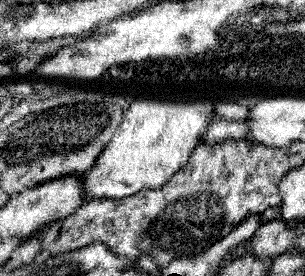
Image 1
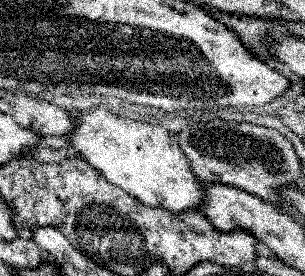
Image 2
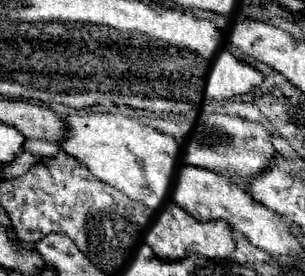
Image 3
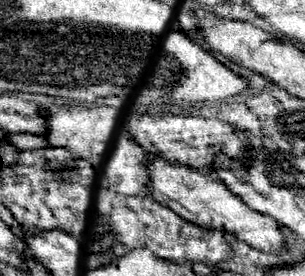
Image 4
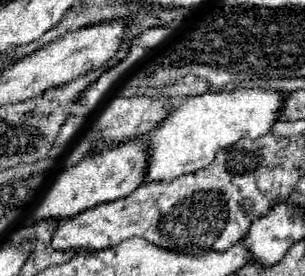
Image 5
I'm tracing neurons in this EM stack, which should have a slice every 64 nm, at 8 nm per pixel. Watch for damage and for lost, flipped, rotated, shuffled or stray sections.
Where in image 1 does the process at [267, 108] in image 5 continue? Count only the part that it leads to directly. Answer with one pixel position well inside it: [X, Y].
[152, 139]

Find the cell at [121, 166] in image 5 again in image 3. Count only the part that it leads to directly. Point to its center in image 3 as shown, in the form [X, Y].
[208, 195]

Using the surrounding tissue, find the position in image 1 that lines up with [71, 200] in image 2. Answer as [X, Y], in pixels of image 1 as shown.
[232, 184]

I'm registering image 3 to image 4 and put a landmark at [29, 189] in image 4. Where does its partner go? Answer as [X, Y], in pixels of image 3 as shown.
[30, 195]

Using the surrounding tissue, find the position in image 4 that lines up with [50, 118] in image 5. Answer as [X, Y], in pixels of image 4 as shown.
[254, 104]

